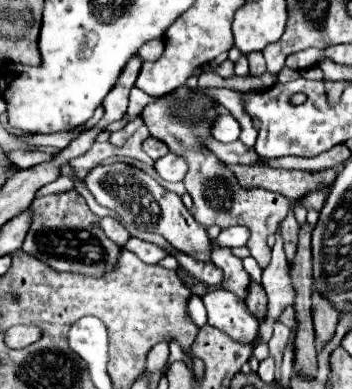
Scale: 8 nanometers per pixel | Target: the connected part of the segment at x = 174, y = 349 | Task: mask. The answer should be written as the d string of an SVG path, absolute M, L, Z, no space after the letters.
M173 340L169 343L169 351L170 354L169 354L168 361L170 362L167 362L167 368L165 368L165 372L168 370L168 367L173 362L178 360L186 361L187 364L189 364L189 367L192 369L190 358L182 353L181 347L178 345L176 341Z

